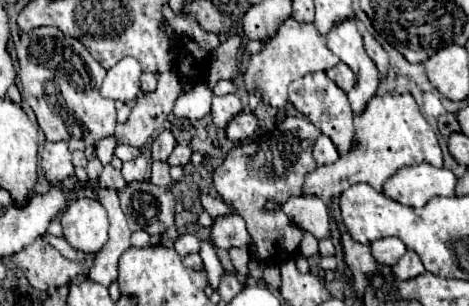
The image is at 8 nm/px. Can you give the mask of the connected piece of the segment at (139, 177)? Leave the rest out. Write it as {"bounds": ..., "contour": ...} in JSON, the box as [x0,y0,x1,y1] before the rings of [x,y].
{"bounds":[120,155,148,183],"contour":[[[140,155],[132,161],[126,161],[120,169],[122,177],[126,179],[126,183],[132,183],[132,181],[144,181],[146,179],[146,173],[148,173],[148,161]]]}

